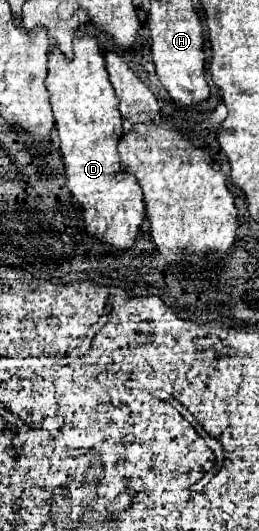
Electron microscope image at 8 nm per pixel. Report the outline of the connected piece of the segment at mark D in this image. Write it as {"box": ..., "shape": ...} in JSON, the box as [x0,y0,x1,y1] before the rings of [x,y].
{"box":[46,30,144,250],"shape":[[[76,30],[72,60],[52,46],[48,52],[46,88],[58,126],[68,188],[84,208],[86,232],[118,250],[132,248],[142,226],[144,200],[136,176],[128,172],[118,158],[116,144],[122,134],[122,116],[118,112],[118,98],[112,90],[112,82],[108,80],[104,56],[92,34]]]}

